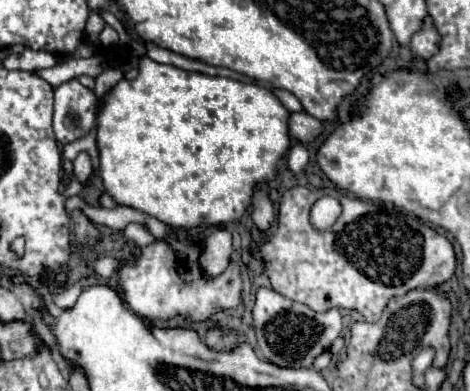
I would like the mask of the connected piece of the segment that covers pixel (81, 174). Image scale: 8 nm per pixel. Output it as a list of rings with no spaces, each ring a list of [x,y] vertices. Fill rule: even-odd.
[[[79,152],[79,156],[73,160],[73,172],[75,172],[75,176],[81,180],[81,182],[85,182],[89,176],[91,176],[91,172],[93,172],[93,166],[91,166],[91,158],[89,158],[89,154],[87,152]]]

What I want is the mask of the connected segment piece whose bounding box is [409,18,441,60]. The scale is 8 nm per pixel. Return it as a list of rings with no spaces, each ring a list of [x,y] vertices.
[[[427,18],[425,26],[413,36],[413,42],[409,44],[409,48],[415,52],[415,56],[429,60],[433,54],[437,54],[439,42],[441,42],[441,36],[437,34],[437,30],[433,30],[431,18]]]

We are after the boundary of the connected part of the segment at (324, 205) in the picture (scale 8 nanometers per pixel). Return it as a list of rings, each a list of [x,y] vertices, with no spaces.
[[[321,198],[315,202],[313,210],[311,210],[311,222],[313,226],[317,226],[317,230],[327,230],[329,226],[333,226],[333,222],[339,218],[341,214],[341,204],[335,198]]]

